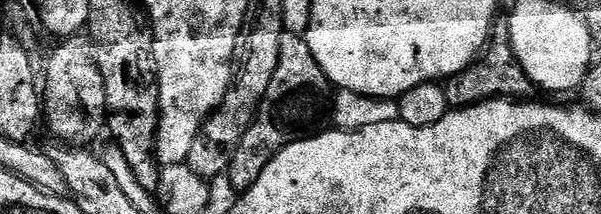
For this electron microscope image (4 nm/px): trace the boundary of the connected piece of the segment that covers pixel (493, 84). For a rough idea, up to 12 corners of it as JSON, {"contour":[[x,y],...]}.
{"contour":[[495,21],[484,53],[445,79],[454,108],[493,98],[530,100],[535,84]]}

